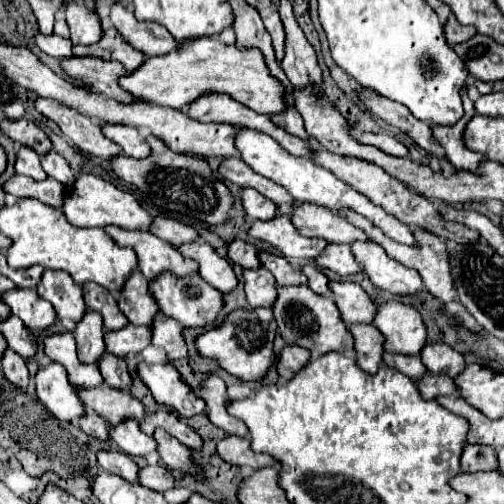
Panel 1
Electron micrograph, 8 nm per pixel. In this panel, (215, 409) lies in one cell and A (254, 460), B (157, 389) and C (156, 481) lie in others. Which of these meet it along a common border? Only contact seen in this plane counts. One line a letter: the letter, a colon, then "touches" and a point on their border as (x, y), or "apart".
A: touches (237, 435)
B: touches (202, 399)
C: apart

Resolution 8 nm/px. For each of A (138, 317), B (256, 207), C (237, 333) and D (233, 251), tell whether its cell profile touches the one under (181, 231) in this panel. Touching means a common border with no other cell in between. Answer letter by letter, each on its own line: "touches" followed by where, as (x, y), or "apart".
A: apart
B: apart
C: apart
D: apart

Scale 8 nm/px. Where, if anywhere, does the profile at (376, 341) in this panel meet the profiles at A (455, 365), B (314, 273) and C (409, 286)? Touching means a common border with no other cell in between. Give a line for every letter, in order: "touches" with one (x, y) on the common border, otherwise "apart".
A: apart
B: apart
C: apart

